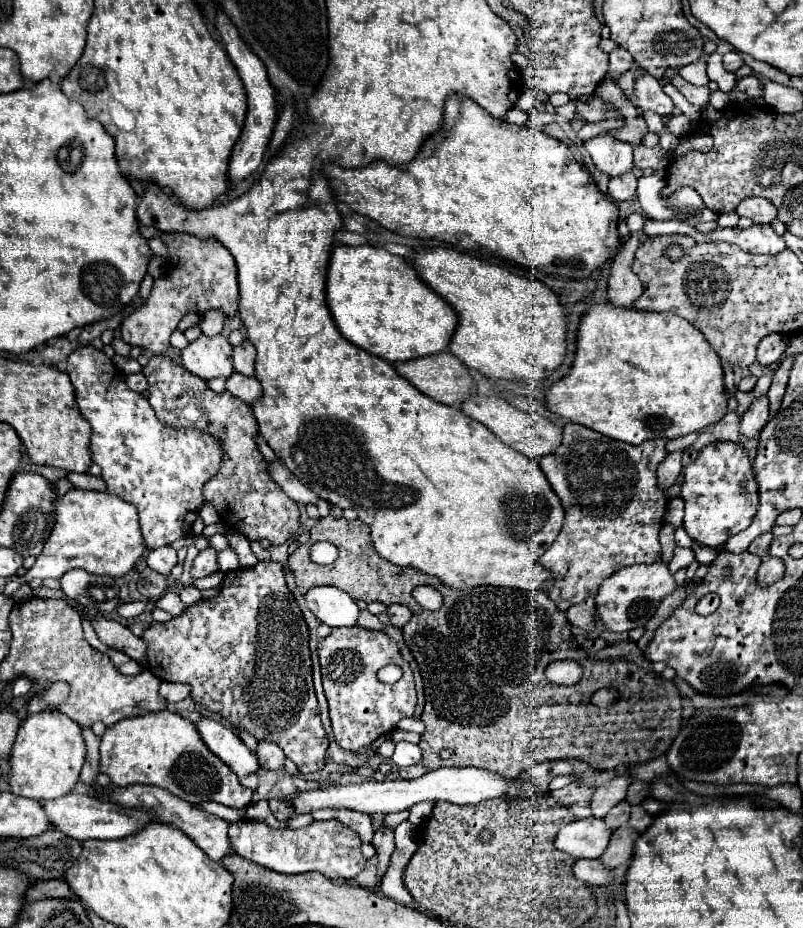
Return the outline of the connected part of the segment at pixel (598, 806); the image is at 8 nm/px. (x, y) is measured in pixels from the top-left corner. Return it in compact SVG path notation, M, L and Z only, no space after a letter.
M625 772L625 774L619 774L613 782L599 786L593 792L593 798L589 802L589 808L591 808L593 816L595 818L603 818L615 804L619 804L625 798L625 794L627 794L629 782L631 782L631 778Z

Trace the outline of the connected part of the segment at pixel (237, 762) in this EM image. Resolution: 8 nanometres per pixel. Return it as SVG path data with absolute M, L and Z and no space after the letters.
M201 718L195 722L195 728L205 742L205 746L223 760L237 776L245 776L251 772L257 772L259 762L257 756L241 742L241 738L225 728L221 722L215 722L211 718Z

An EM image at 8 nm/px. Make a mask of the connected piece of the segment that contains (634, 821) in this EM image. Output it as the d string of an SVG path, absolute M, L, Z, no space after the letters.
M635 806L633 810L631 810L631 818L629 818L629 824L631 824L631 828L633 830L637 830L637 832L643 832L649 824L651 824L651 816L641 808L641 806Z

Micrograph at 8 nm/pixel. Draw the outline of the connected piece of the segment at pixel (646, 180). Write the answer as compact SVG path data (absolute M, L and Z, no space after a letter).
M655 172L655 176L639 176L637 180L637 196L641 210L651 220L679 220L689 226L697 226L699 222L711 222L719 216L703 204L701 196L693 188L679 188L671 196L661 196L661 172Z

